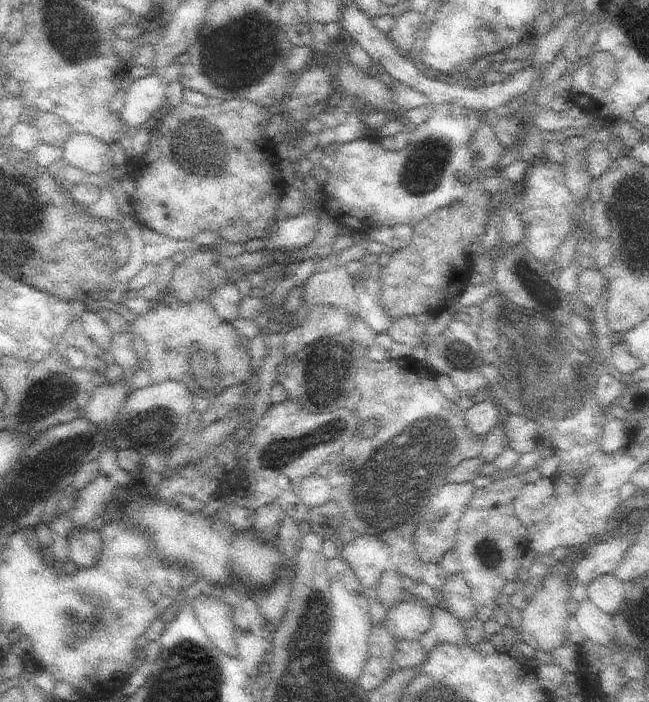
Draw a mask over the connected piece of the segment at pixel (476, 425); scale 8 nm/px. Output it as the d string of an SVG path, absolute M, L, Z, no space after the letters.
M483 400L479 404L473 404L469 410L465 410L465 426L475 436L485 438L501 422L503 422L503 414L497 410L495 402L491 400Z

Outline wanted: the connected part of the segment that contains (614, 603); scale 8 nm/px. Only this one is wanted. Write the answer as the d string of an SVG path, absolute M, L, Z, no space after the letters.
M613 574L611 576L601 576L601 578L595 578L585 588L585 594L599 610L613 616L613 614L617 614L617 610L627 600L627 584L623 584Z

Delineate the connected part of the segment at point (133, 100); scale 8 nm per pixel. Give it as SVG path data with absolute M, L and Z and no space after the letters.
M149 74L145 78L135 80L125 94L125 106L119 112L125 126L135 132L151 116L161 116L169 108L165 90L167 82L161 76Z

